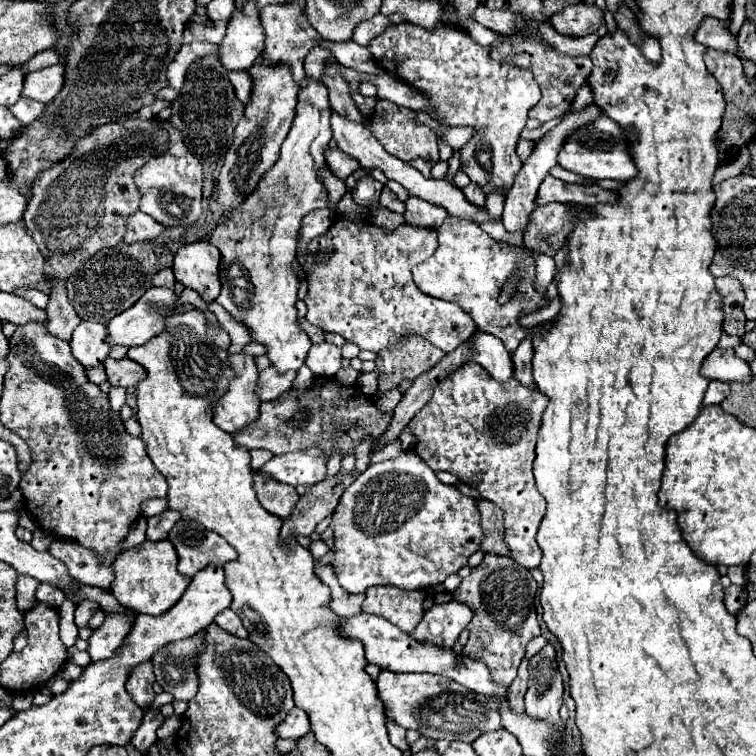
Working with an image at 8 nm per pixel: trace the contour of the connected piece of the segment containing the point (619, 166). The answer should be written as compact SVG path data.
M598 116L594 122L588 122L576 128L576 132L572 132L572 136L564 140L560 154L558 154L558 164L570 172L576 172L592 180L612 178L612 180L626 182L636 176L636 168L634 168L634 160L628 150L626 134L620 130L620 126L612 124L608 116Z

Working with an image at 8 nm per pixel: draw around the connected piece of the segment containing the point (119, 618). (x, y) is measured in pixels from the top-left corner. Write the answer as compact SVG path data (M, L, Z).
M106 614L104 624L98 630L94 630L94 634L88 640L90 642L88 654L90 654L92 662L110 658L118 650L118 646L126 638L126 634L130 632L132 622L134 622L134 618L126 616L126 614Z

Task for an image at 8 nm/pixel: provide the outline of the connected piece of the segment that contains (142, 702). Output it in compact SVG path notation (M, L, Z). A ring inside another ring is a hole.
M144 662L134 666L128 672L128 682L126 682L126 690L128 694L134 698L134 702L144 710L148 708L148 704L152 702L152 698L156 696L152 690L154 684L154 670L152 670L152 662Z

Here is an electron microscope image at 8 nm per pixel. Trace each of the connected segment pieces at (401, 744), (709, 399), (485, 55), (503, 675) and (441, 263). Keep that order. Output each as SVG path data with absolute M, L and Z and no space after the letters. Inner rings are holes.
M388 718L388 734L390 734L390 742L396 746L396 748L400 748L402 752L406 752L410 748L410 745L406 741L406 730L404 728L400 728L400 726L396 726L390 718Z
M712 380L710 386L708 386L708 390L706 390L706 396L704 396L704 406L720 404L728 394L730 394L730 386L726 382Z
M402 22L398 26L388 26L384 34L374 38L368 44L368 50L372 58L388 72L396 74L402 78L406 84L414 86L420 90L424 96L430 98L432 106L436 108L438 116L442 122L450 126L474 126L478 134L462 148L460 160L462 160L462 170L468 174L468 178L474 184L480 184L484 196L490 192L508 192L514 184L514 176L518 174L522 162L516 154L516 142L518 134L524 130L526 120L528 120L528 110L540 100L540 88L536 80L532 78L532 72L514 68L510 64L498 64L490 58L490 48L480 46L474 42L468 32L450 26L450 24L440 24L434 30L424 30L420 26L414 26L410 22Z
M486 554L482 564L478 568L474 568L472 574L468 578L464 578L460 588L454 592L456 600L460 600L464 604L470 604L474 608L474 618L468 624L470 640L464 646L464 654L474 658L474 660L482 660L490 668L492 680L496 684L502 684L502 686L512 684L512 680L516 678L518 664L524 658L526 644L534 636L540 636L540 624L538 624L538 618L536 618L536 610L534 610L534 594L536 594L536 580L532 578L530 570L522 568L512 558L498 556L498 554Z
M448 216L438 228L438 242L438 250L412 270L416 286L432 298L458 304L476 320L478 330L498 336L506 350L514 352L518 344L528 336L528 330L518 324L518 314L524 310L534 312L548 304L544 294L536 292L534 288L536 276L532 257L522 249L496 242L478 224L468 224L468 220L456 220L452 216ZM512 272L520 274L520 284L512 300L502 306L498 304L498 294Z

